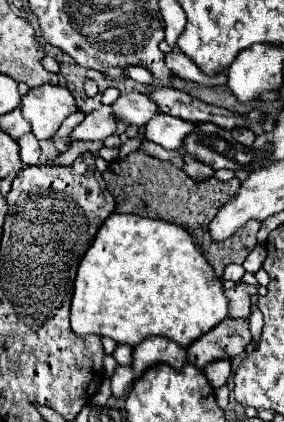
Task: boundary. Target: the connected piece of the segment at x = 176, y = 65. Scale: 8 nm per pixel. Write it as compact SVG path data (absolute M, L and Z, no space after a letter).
M172 50L170 54L166 54L166 66L180 78L184 80L192 80L196 84L202 84L202 86L224 86L226 84L226 78L228 78L228 72L218 72L214 76L208 76L204 74L186 54L182 52L176 52Z

